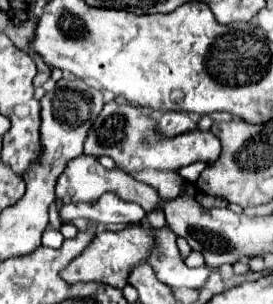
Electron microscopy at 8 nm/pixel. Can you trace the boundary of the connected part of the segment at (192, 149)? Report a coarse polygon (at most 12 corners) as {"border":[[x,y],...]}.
{"border":[[104,104],[84,154],[124,172],[214,162],[212,132],[154,136],[132,104]]}

